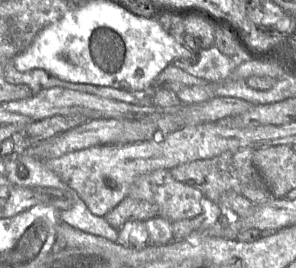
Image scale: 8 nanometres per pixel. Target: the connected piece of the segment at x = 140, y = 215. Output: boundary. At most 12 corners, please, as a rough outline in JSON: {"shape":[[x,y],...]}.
{"shape":[[124,198],[104,219],[119,230],[127,221],[147,221],[157,207],[144,200]]}

